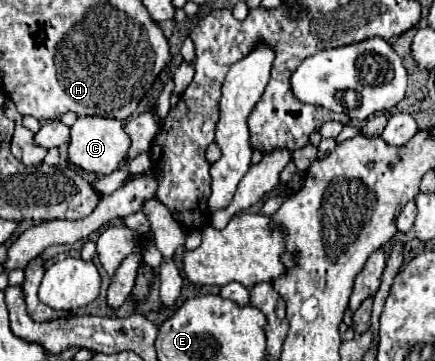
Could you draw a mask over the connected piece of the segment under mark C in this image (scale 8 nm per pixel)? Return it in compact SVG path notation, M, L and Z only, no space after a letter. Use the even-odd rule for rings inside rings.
M78 117L78 121L70 129L70 147L68 157L70 161L96 175L110 175L126 165L126 153L130 149L130 137L124 133L122 123L118 119L108 117Z

